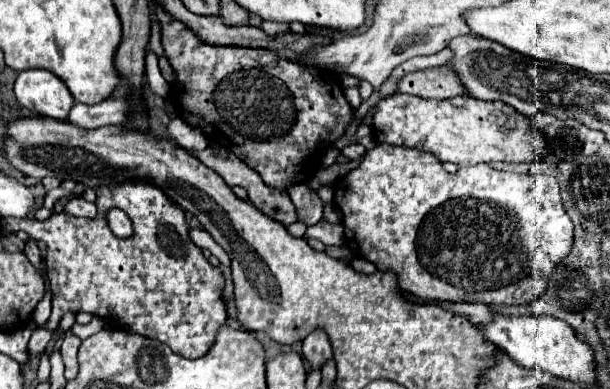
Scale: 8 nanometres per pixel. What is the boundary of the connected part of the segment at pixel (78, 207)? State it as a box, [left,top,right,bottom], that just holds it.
[65,198,97,220]

